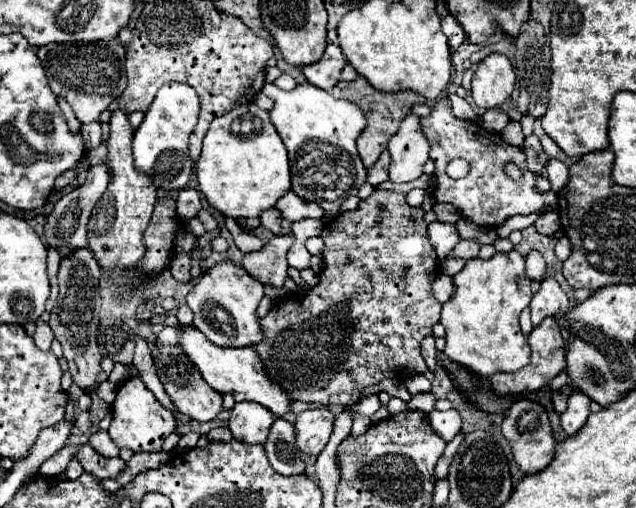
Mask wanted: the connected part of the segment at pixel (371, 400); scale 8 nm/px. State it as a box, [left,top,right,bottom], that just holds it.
[347,395,381,417]

